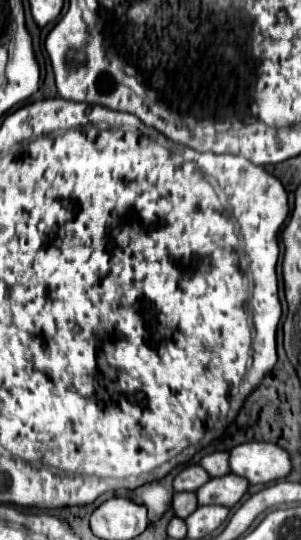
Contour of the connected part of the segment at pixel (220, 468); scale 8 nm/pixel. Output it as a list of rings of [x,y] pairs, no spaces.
[[[215,451],[211,455],[205,455],[199,463],[211,477],[221,477],[229,473],[229,453],[227,451]]]

